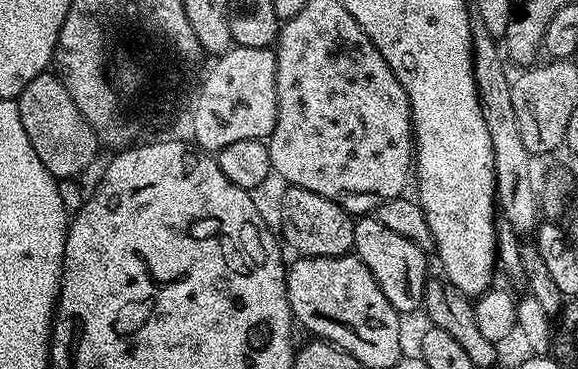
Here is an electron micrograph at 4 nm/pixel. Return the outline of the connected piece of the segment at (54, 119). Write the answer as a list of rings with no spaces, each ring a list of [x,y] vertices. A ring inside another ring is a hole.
[[[49,70],[39,73],[25,86],[16,102],[29,142],[46,170],[57,180],[80,177],[79,174],[92,164],[101,150],[101,143],[58,75]]]

